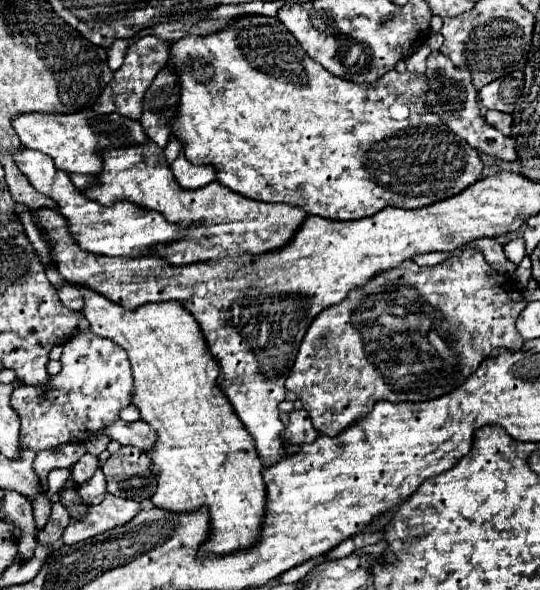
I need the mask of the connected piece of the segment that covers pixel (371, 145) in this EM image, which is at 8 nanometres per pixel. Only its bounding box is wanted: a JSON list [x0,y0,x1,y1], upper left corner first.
[166,16,482,220]

